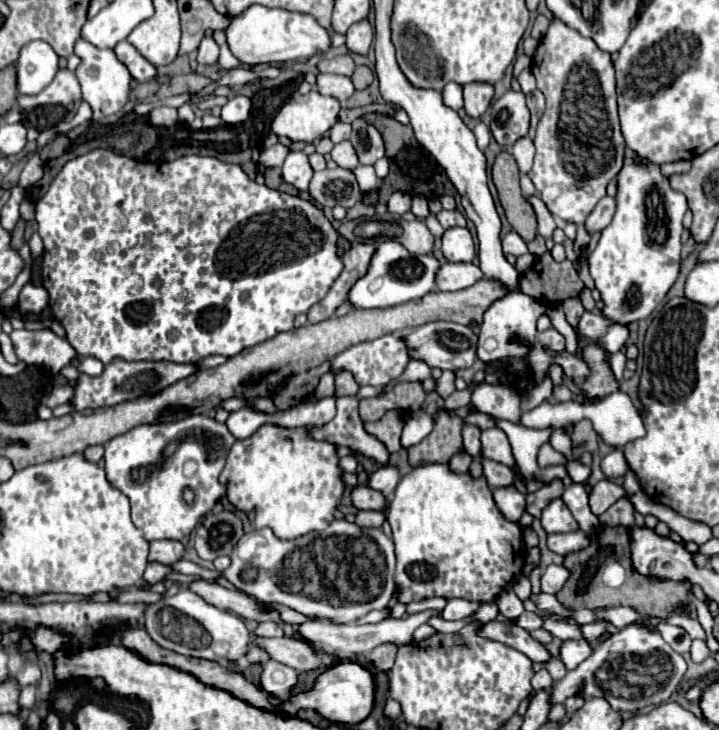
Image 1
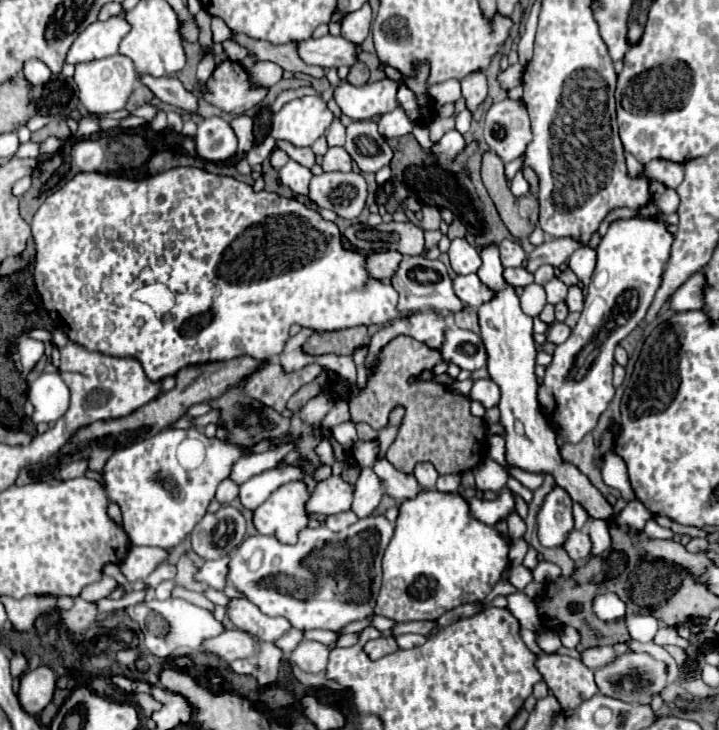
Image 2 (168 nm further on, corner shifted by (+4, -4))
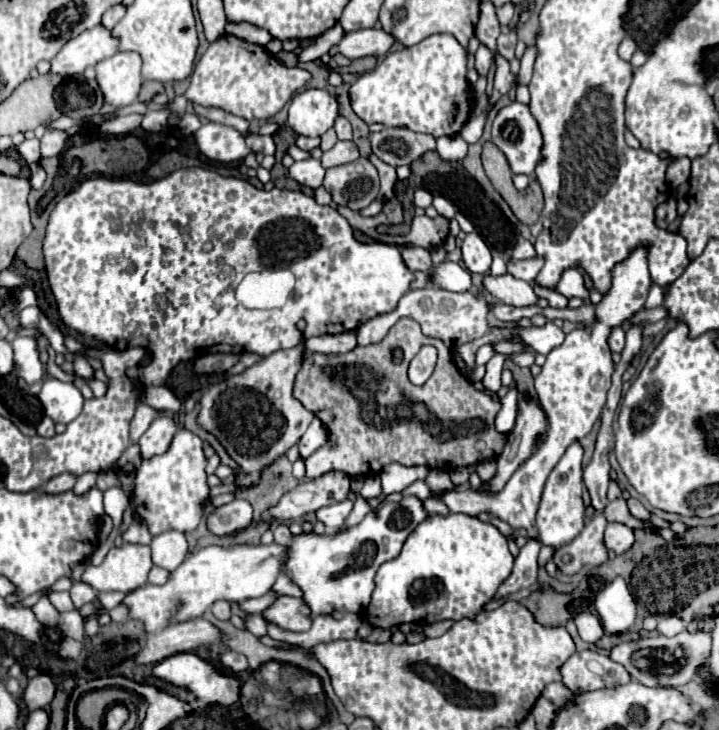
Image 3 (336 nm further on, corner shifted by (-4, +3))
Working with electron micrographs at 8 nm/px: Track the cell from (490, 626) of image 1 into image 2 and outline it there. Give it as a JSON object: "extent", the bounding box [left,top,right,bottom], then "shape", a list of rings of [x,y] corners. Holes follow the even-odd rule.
{"extent":[537,653,599,709],"shape":[[[559,653],[539,655],[537,669],[563,709],[579,707],[585,699],[599,693],[593,679],[593,669],[585,667],[581,659]]]}

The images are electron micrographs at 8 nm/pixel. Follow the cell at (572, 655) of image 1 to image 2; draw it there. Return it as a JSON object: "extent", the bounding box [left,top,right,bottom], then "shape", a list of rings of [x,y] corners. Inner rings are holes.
{"extent":[581,647,617,669],"shape":[[[593,647],[593,649],[583,651],[581,659],[587,667],[601,669],[605,667],[605,663],[613,663],[613,659],[617,659],[617,653],[613,651],[613,647]]]}

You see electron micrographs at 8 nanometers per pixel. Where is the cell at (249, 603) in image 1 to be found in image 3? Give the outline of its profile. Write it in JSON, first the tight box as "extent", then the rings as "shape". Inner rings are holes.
{"extent":[261,596,311,632],"shape":[[[277,596],[275,602],[267,610],[263,610],[261,616],[267,622],[289,632],[303,632],[311,626],[309,608],[305,608],[303,600],[293,596]]]}

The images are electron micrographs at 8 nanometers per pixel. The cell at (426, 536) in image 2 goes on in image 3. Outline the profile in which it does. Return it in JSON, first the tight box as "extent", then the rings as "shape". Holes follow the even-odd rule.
{"extent":[363,514,513,628],"shape":[[[429,514],[405,540],[397,558],[381,564],[375,576],[375,590],[369,608],[363,612],[363,620],[371,626],[393,628],[399,622],[433,624],[439,620],[461,620],[475,616],[483,604],[487,604],[499,584],[511,574],[513,556],[507,548],[507,538],[491,522],[481,522],[469,514]]]}

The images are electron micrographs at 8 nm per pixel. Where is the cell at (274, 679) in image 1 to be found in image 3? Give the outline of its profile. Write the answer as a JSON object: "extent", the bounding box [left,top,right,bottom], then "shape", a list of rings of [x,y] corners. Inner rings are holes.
{"extent":[245,614,267,636],"shape":[[[247,614],[245,626],[255,636],[267,636],[267,622],[261,618],[261,614]]]}

